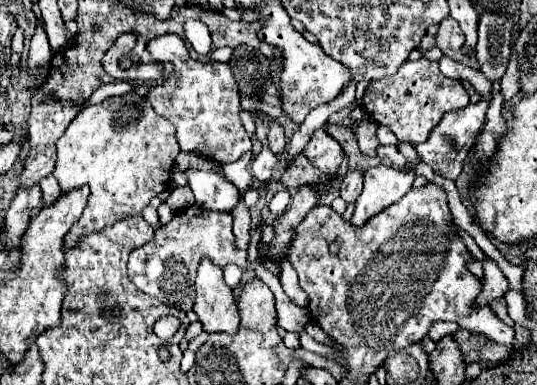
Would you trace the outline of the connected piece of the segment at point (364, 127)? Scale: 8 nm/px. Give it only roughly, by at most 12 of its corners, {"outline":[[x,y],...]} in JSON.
{"outline":[[363,117],[357,125],[357,143],[363,155],[375,157],[379,123]]}

